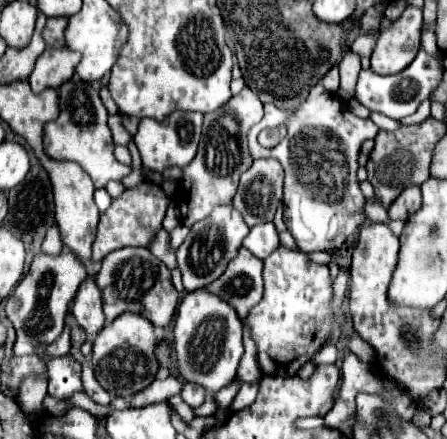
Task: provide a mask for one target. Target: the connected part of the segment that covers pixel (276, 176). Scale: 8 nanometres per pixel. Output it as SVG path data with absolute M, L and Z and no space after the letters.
M254 160L248 172L242 174L238 192L232 200L234 208L244 216L248 226L270 222L282 202L284 170L276 160Z

